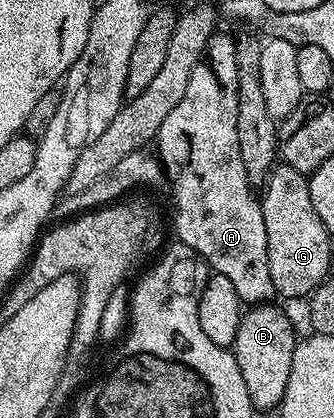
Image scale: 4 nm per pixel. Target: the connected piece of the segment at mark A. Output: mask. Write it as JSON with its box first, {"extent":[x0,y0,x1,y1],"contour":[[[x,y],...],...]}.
{"extent":[155,30,275,306],"contour":[[[218,30],[209,39],[209,44],[206,46],[204,54],[201,55],[201,60],[195,66],[195,70],[191,70],[191,78],[187,81],[187,90],[183,94],[183,99],[179,102],[179,106],[175,106],[175,110],[171,110],[171,114],[167,114],[167,119],[163,121],[163,126],[159,126],[155,148],[161,157],[162,163],[165,165],[166,174],[171,181],[171,189],[173,188],[173,208],[177,211],[173,216],[173,228],[177,231],[176,239],[180,243],[191,246],[191,250],[195,250],[195,254],[200,256],[213,272],[223,274],[223,278],[229,279],[235,286],[235,294],[239,294],[239,298],[246,305],[252,306],[272,301],[275,293],[273,291],[273,283],[271,282],[271,266],[267,266],[267,226],[263,222],[261,201],[257,194],[253,194],[255,190],[249,183],[247,170],[243,170],[243,154],[239,154],[239,130],[237,129],[238,106],[237,45],[232,35],[229,37],[224,30]]]}

